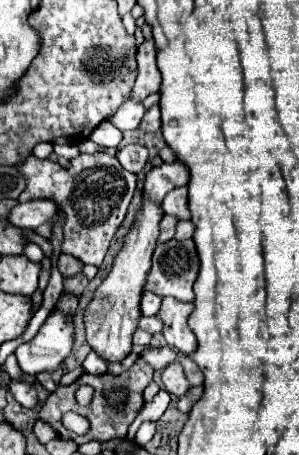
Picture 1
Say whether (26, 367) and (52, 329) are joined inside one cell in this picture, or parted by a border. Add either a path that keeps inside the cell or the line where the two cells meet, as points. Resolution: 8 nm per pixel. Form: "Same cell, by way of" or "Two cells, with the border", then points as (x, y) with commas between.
Same cell, by way of (51, 356)

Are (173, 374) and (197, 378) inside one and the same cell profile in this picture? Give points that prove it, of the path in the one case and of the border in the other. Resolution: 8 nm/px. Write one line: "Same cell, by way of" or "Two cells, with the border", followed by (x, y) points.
Two cells, with the border (179, 360), (181, 366), (183, 367), (185, 376), (189, 381), (190, 386)

